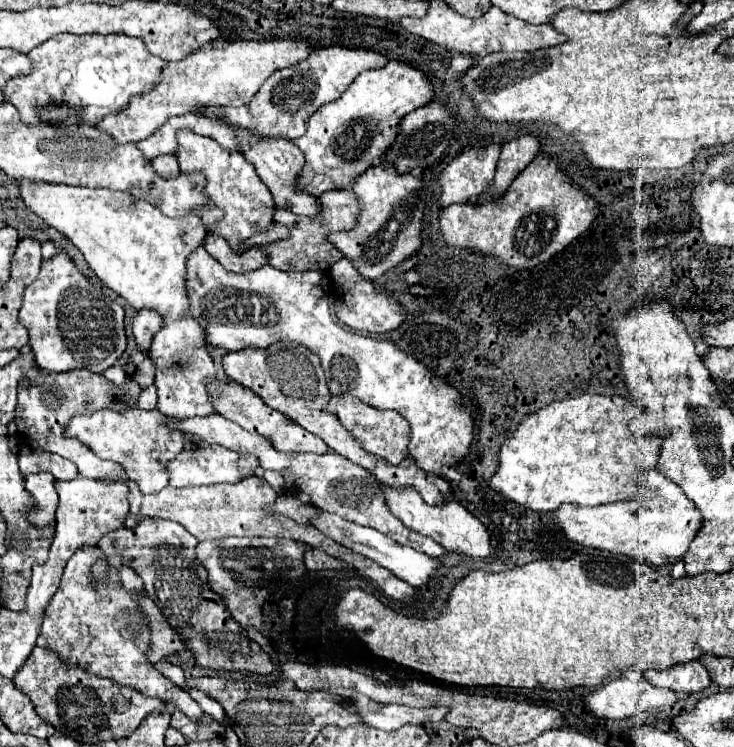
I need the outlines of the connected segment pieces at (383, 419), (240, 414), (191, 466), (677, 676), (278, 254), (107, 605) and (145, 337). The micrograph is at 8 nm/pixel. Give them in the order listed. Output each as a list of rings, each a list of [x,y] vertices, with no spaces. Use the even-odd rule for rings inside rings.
[[[340,394],[332,396],[328,402],[328,412],[336,414],[340,424],[354,436],[354,440],[368,452],[378,454],[380,458],[388,460],[390,464],[398,464],[402,458],[408,456],[408,440],[410,440],[410,424],[396,412],[388,410],[376,410],[374,406],[368,406],[366,402],[358,400],[352,394]]]
[[[218,380],[208,384],[208,390],[212,392],[214,408],[216,408],[218,414],[222,414],[224,418],[240,424],[244,430],[248,430],[252,434],[266,436],[276,450],[280,450],[280,452],[316,452],[316,454],[328,452],[328,446],[320,438],[316,438],[314,434],[304,430],[300,424],[292,422],[288,416],[284,416],[284,414],[272,410],[270,406],[266,406],[252,390],[248,390],[244,386],[238,386],[236,382],[220,384]]]
[[[184,434],[184,450],[168,462],[168,474],[170,484],[174,488],[186,488],[186,486],[210,486],[210,484],[236,484],[242,480],[240,466],[238,466],[240,454],[232,452],[220,444],[208,444],[196,434]]]
[[[692,660],[680,666],[672,666],[668,670],[648,670],[644,678],[654,686],[666,686],[674,692],[700,692],[710,684],[708,670],[700,664],[700,660]]]
[[[330,190],[330,192],[324,192],[322,196],[318,196],[318,206],[320,206],[320,210],[316,216],[298,216],[298,214],[292,214],[290,210],[276,208],[274,222],[286,226],[290,236],[284,240],[272,242],[268,246],[262,246],[270,266],[286,270],[286,272],[290,272],[290,270],[324,270],[324,272],[328,272],[328,268],[342,258],[342,254],[324,238],[330,232],[348,230],[354,226],[354,218],[358,212],[356,196],[352,190]]]
[[[86,546],[68,560],[60,588],[50,600],[50,606],[46,608],[38,646],[56,652],[60,662],[66,666],[76,666],[98,678],[108,678],[122,686],[134,688],[140,694],[156,696],[172,704],[176,710],[184,712],[192,722],[202,720],[204,712],[198,702],[188,692],[164,678],[156,668],[152,668],[152,664],[144,656],[144,650],[148,650],[150,642],[148,626],[134,598],[126,590],[122,590],[120,566],[124,562],[118,556],[110,556],[108,564],[112,574],[108,586],[94,588],[90,584],[90,566],[100,556],[104,554],[98,548]]]
[[[140,310],[136,314],[136,318],[134,318],[134,338],[144,352],[150,348],[150,340],[160,330],[160,326],[162,326],[162,320],[156,312]]]

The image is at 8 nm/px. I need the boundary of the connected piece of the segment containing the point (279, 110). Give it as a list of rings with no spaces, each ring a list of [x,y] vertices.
[[[330,46],[314,50],[306,60],[298,62],[292,68],[284,68],[274,72],[254,94],[248,104],[236,108],[224,108],[224,114],[218,118],[208,118],[204,114],[184,114],[170,118],[154,136],[136,142],[142,150],[144,158],[154,160],[162,154],[176,154],[178,142],[176,134],[180,130],[192,130],[200,136],[208,136],[216,140],[228,152],[240,152],[240,142],[236,142],[238,130],[250,130],[262,138],[298,138],[304,134],[304,120],[312,116],[322,104],[328,104],[342,96],[342,92],[354,82],[358,74],[372,68],[382,68],[388,62],[382,54],[374,54],[372,50],[350,50],[342,46]]]

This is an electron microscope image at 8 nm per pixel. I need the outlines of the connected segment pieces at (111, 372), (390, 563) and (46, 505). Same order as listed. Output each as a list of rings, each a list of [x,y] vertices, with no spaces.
[[[122,365],[116,367],[110,367],[104,372],[104,378],[110,378],[110,382],[114,386],[122,386],[127,379],[126,373],[124,372]]]
[[[316,510],[316,518],[312,518],[312,524],[316,528],[322,530],[322,534],[330,536],[332,540],[340,542],[342,546],[358,552],[358,554],[364,554],[366,558],[378,562],[380,566],[388,568],[394,576],[398,576],[400,580],[408,582],[410,586],[418,588],[422,584],[426,584],[430,580],[430,576],[436,574],[436,560],[430,558],[428,554],[422,554],[422,552],[416,552],[414,548],[408,548],[408,546],[400,546],[398,542],[394,542],[392,538],[388,538],[386,534],[380,534],[378,530],[374,528],[366,528],[366,526],[360,526],[360,524],[354,524],[354,522],[348,522],[346,518],[338,518],[336,514],[328,514],[324,510]]]
[[[48,472],[40,474],[28,474],[24,478],[26,490],[34,498],[34,508],[28,512],[28,522],[36,528],[48,528],[54,524],[56,516],[56,506],[58,506],[58,494],[54,488],[54,478]]]

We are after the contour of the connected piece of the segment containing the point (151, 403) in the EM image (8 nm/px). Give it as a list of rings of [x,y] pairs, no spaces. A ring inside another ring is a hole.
[[[150,386],[148,390],[140,392],[140,396],[138,396],[138,408],[144,408],[144,410],[156,408],[156,388],[154,386]]]

